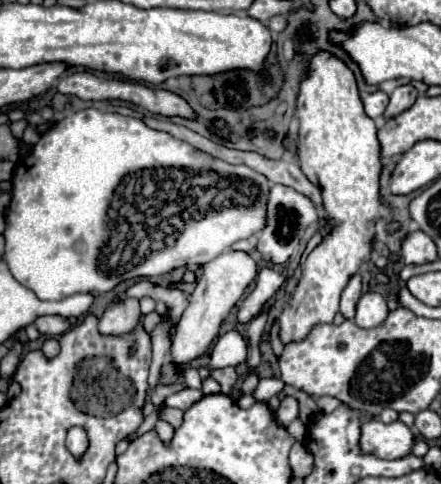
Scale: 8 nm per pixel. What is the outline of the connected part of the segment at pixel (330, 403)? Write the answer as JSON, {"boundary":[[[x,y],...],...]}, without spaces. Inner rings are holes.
{"boundary":[[[323,396],[317,399],[317,405],[321,413],[331,413],[341,405],[341,402],[334,397]]]}

